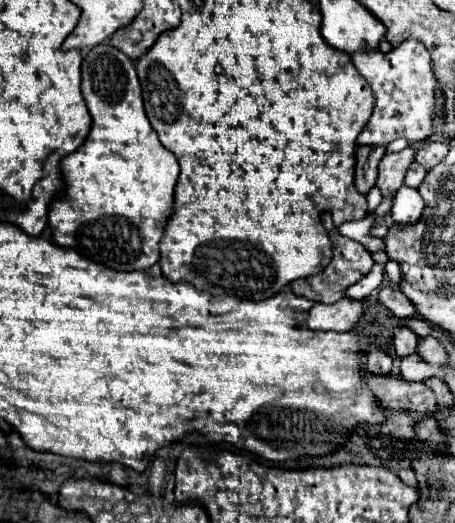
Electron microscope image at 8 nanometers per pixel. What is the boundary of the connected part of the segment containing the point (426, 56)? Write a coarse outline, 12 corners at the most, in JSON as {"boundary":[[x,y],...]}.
{"boundary":[[416,39],[354,53],[374,93],[358,145],[430,137],[436,79]]}

